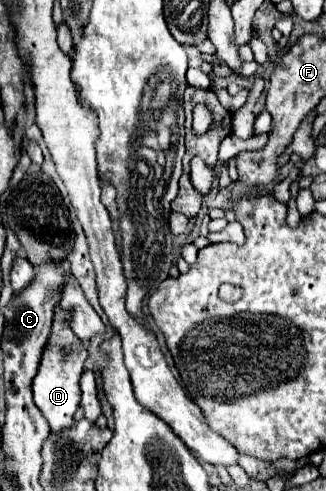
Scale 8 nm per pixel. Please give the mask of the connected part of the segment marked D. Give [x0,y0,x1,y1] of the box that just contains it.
[33,308,87,434]

